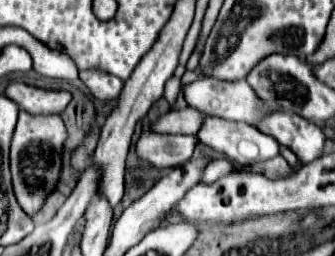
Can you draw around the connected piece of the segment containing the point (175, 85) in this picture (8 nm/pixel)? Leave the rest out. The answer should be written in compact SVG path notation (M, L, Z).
M171 76L171 80L167 80L163 98L165 98L169 104L173 104L175 98L177 98L177 94L179 94L179 90L181 90L181 80L179 80L177 76Z

